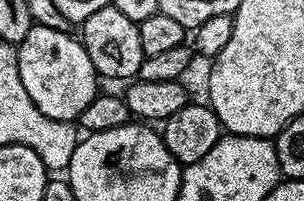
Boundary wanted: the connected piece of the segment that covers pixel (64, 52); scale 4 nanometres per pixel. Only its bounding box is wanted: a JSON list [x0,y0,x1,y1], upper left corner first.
[16,24,98,123]

